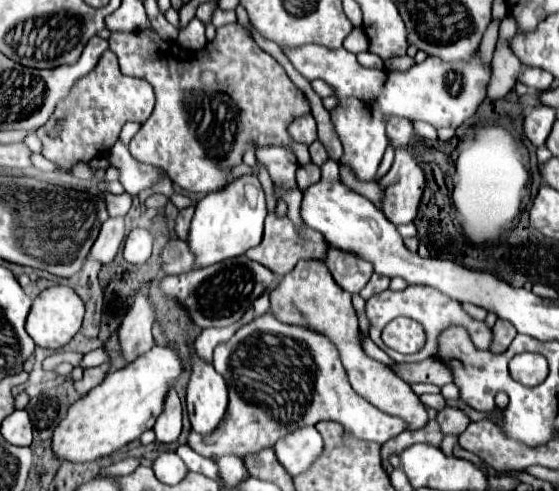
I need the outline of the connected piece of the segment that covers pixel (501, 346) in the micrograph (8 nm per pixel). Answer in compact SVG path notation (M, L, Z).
M497 319L497 323L493 325L493 345L491 345L491 351L493 353L501 353L509 347L509 343L515 339L517 331L515 327L505 321L505 319Z

